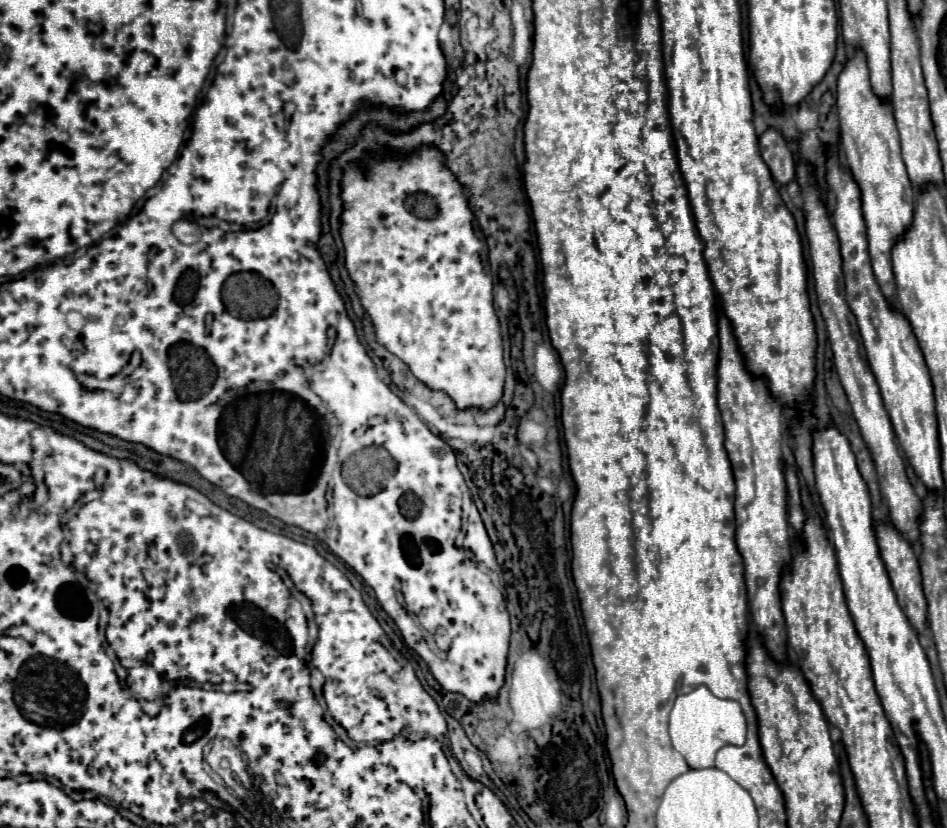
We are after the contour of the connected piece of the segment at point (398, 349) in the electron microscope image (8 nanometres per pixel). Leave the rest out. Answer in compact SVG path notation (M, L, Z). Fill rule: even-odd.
M424 148L416 154L410 154L406 158L398 158L398 160L372 158L372 160L368 160L368 164L370 164L368 174L358 172L356 166L352 166L344 172L344 178L342 178L344 214L342 214L340 234L342 234L342 240L344 240L344 248L346 248L346 268L350 272L350 278L356 284L356 290L362 298L364 308L368 310L368 314L374 322L378 342L382 346L386 346L386 350L390 350L402 362L406 362L408 368L412 370L412 374L420 382L424 382L428 388L442 390L442 392L450 394L458 408L470 408L470 406L488 408L488 406L494 406L502 396L504 376L506 376L506 368L504 368L504 360L502 360L502 336L500 336L500 324L498 324L498 318L496 318L496 312L494 312L492 278L490 274L486 274L488 261L482 258L482 256L488 256L488 247L484 238L478 232L476 218L472 216L472 212L468 208L464 188L458 184L454 174L444 166L444 154L436 148ZM408 208L422 208L424 216L418 216L416 212L412 212Z

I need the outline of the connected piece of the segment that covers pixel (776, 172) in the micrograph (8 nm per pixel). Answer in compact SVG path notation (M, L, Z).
M768 128L762 136L760 136L760 152L764 162L770 168L772 178L778 184L788 184L790 180L796 178L796 162L794 162L794 154L788 148L788 142L784 140L784 136L774 130Z

